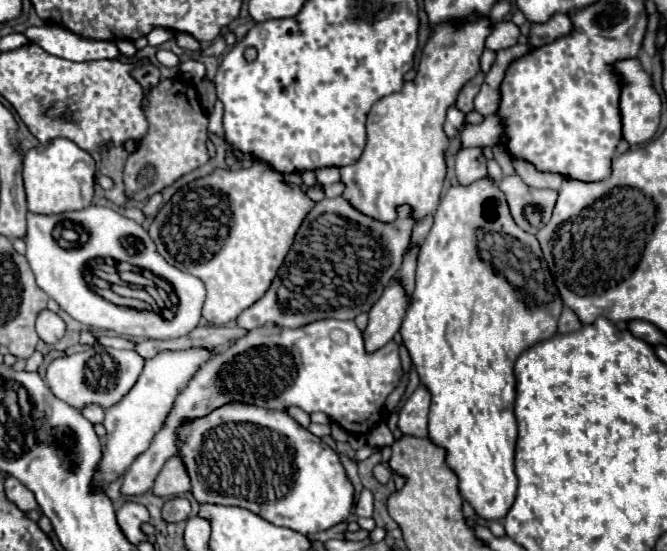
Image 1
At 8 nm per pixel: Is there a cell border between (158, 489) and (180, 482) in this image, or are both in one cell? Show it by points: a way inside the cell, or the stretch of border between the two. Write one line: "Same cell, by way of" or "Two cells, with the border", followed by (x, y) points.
Same cell, by way of (169, 490)

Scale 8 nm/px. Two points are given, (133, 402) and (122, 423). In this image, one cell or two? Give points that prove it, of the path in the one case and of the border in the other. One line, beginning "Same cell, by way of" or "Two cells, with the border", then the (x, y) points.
Same cell, by way of (131, 413)

